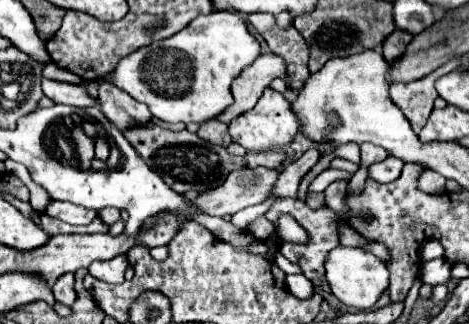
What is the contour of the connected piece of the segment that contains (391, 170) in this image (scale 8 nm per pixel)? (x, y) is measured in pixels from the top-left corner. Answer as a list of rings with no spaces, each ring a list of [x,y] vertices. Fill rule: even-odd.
[[[388,156],[386,160],[376,162],[376,164],[372,164],[368,168],[368,178],[376,180],[376,182],[392,182],[392,180],[396,180],[400,176],[402,166],[404,166],[402,160]]]

